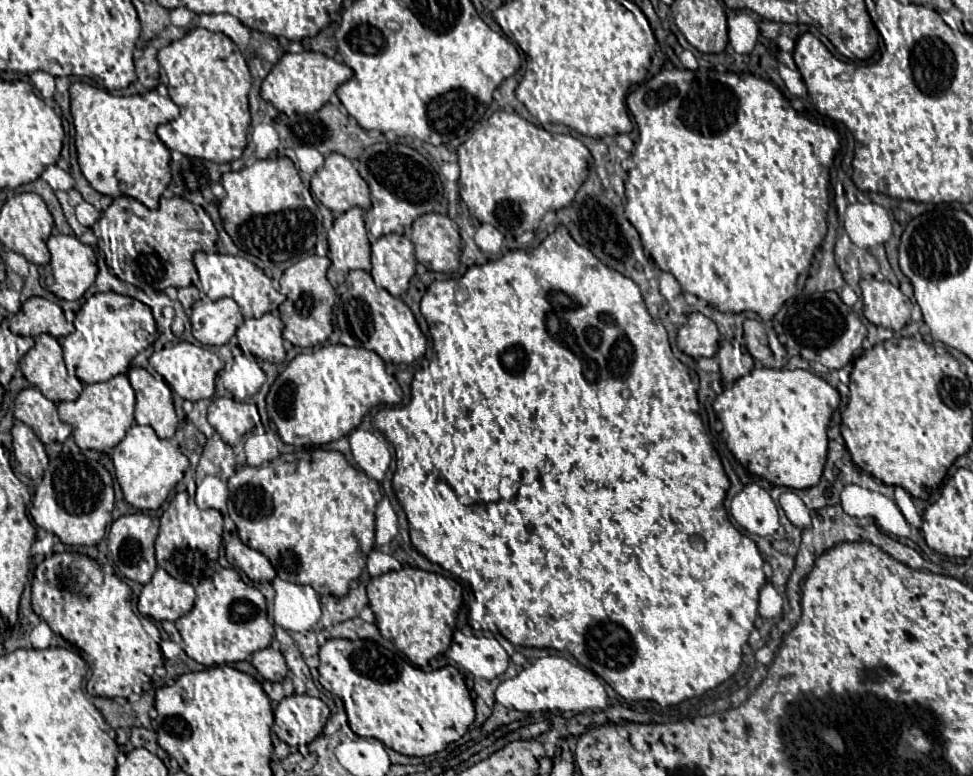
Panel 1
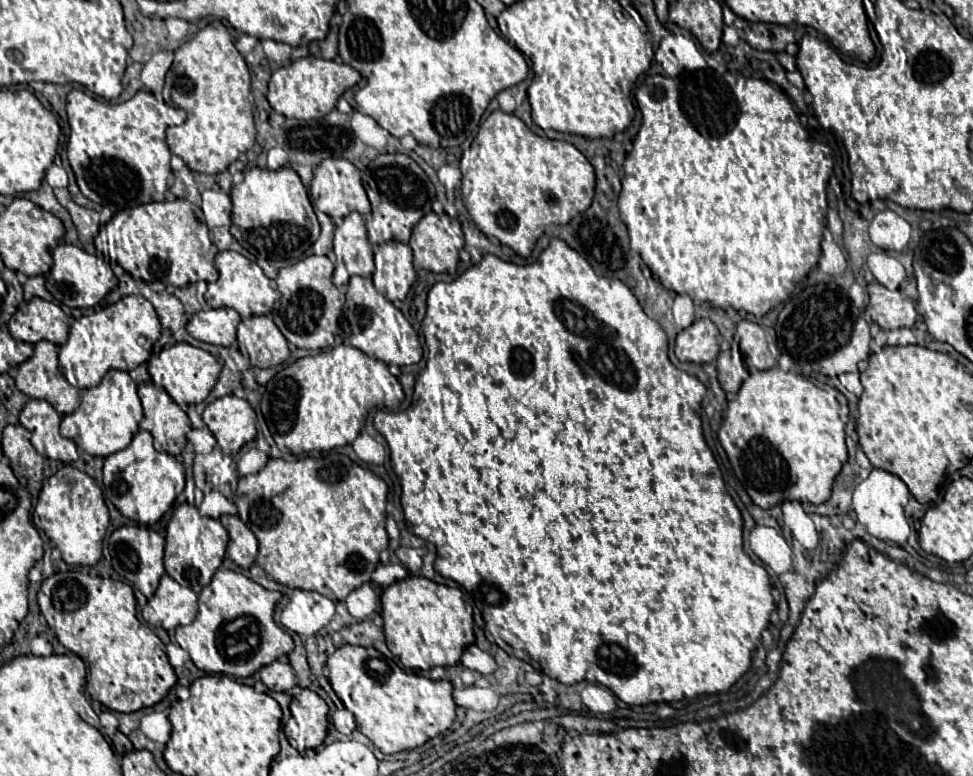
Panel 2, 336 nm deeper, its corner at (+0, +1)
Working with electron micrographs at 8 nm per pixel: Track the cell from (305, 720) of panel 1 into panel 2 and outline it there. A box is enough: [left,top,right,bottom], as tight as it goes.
[283,689,328,753]

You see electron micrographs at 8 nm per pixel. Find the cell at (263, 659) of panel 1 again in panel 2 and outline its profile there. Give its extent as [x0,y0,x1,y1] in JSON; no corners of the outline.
[260,661,298,691]

